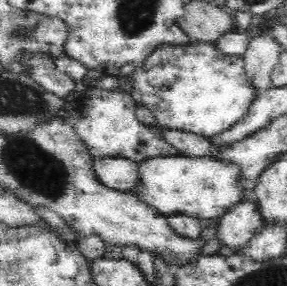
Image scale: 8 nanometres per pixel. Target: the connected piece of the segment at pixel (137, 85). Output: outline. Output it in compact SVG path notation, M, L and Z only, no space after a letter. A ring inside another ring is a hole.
M191 42L187 45L164 44L156 47L143 63L123 78L130 84L129 98L137 105L146 106L154 115L161 130L178 130L206 138L219 136L232 128L247 112L257 97L244 70L242 56L228 56L213 43Z

